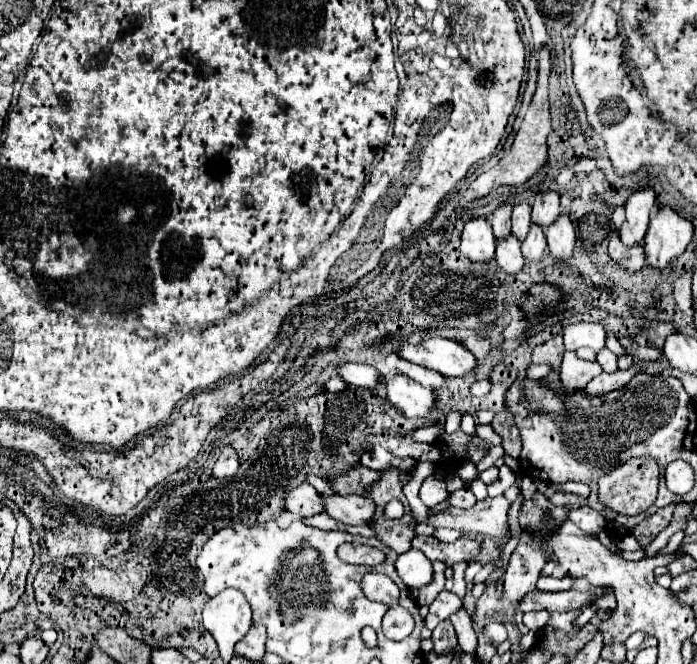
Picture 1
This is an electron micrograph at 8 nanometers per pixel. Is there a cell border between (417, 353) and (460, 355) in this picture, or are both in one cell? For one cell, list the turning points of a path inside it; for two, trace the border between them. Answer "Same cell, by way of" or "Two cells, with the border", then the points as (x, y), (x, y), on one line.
Same cell, by way of (446, 352)

